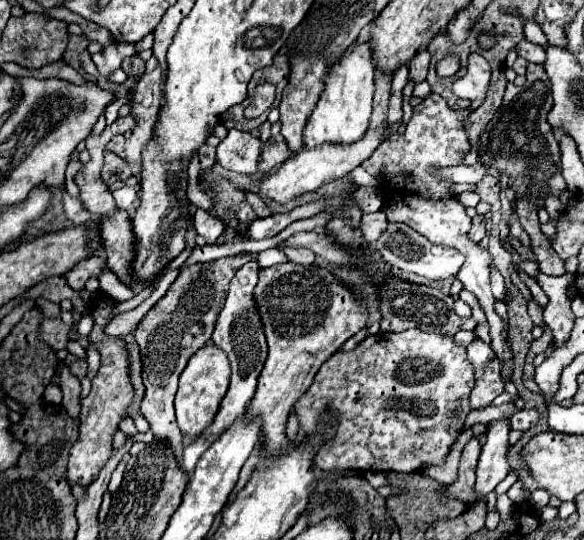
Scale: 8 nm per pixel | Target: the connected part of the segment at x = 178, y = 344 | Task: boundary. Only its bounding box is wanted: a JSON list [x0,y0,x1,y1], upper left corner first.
[134,252,256,462]

